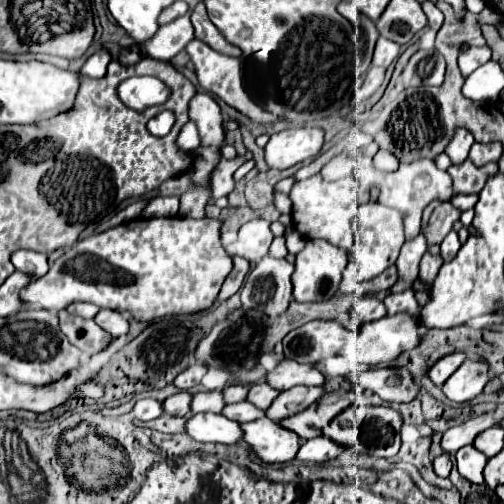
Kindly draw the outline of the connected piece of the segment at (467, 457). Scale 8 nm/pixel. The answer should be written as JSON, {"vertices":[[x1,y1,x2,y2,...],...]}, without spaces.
{"vertices":[[466,445,462,449,458,449,456,453,456,467,458,473,468,479,470,483,484,483,482,471,486,465,486,455,478,453,478,449,474,449,474,445]]}

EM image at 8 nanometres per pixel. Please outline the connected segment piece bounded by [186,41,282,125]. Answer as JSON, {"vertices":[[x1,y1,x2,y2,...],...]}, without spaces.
{"vertices":[[190,41,186,45,186,51,194,63,194,71,196,71,196,77,198,77,198,83,202,89,210,91,210,93,216,93,224,103,228,103,230,107,234,107,236,111,240,111,242,115,246,115,248,119,256,121,258,125,270,125,270,123,276,123,276,121,282,121,280,117,274,117,272,113,266,113,260,105,256,105,252,101,252,97,244,91,242,85,242,71,241,60,236,57,228,57,228,55,222,55,214,49,210,49,206,43,202,41]]}

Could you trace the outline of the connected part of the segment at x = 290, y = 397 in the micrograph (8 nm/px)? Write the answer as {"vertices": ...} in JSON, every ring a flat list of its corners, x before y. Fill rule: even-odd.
{"vertices":[[294,387,280,391,272,405,266,409,266,417,272,421,280,421,284,417,296,415,302,409,310,407,314,401,318,401,322,393,324,393,322,387]]}

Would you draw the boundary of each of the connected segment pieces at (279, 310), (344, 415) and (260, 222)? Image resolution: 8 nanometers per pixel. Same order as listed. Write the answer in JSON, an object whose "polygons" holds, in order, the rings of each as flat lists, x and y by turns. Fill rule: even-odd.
{"polygons":[[[264,257,246,277,242,289,240,289,240,301,244,309,258,309,258,313,266,313,270,317,278,317,288,309,288,303,292,301,292,281,290,275,294,273,294,265,286,259,272,259]],[[350,405,342,413,338,413,338,417,334,417,334,421,330,421,330,425,326,425,326,429,322,429,322,435,330,437,332,441,338,441,340,445,354,447,354,449,358,449,360,453,366,453,366,455,392,457,400,449,400,425,402,425,400,413,392,407]],[[252,219,240,227,236,241,226,245,226,251,232,257,238,255,250,263,258,263,268,253,272,239,274,235,270,231,270,223,264,219]]]}

